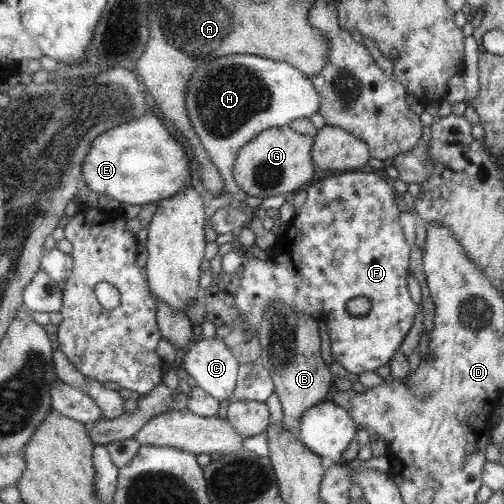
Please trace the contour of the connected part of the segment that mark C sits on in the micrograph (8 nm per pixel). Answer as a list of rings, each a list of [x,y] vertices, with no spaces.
[[[200,336],[189,347],[190,350],[184,356],[184,369],[182,374],[194,378],[198,387],[202,388],[202,390],[210,394],[212,398],[216,398],[219,402],[230,398],[234,394],[240,367],[236,356],[216,336],[209,340]]]

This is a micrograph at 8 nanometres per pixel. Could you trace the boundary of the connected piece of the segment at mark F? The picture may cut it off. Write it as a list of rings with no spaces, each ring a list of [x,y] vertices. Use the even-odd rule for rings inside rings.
[[[350,171],[307,185],[306,192],[306,203],[297,210],[291,225],[278,235],[275,247],[268,252],[270,260],[260,261],[245,253],[246,262],[239,273],[241,282],[234,305],[253,334],[257,333],[264,309],[270,301],[280,301],[290,309],[298,309],[318,323],[324,321],[330,331],[331,355],[336,362],[358,375],[368,370],[375,371],[379,366],[390,364],[420,311],[420,305],[412,301],[408,292],[406,278],[409,276],[411,246],[407,244],[400,226],[401,212],[392,182],[372,172]],[[358,296],[366,296],[370,301],[370,310],[365,315],[351,315],[346,308],[348,301]]]

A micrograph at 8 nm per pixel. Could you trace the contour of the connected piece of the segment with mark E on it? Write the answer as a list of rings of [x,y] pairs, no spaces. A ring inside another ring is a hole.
[[[153,114],[142,115],[100,134],[83,159],[82,177],[90,190],[104,192],[123,206],[150,204],[173,198],[186,186],[192,186],[190,160],[186,150]]]

